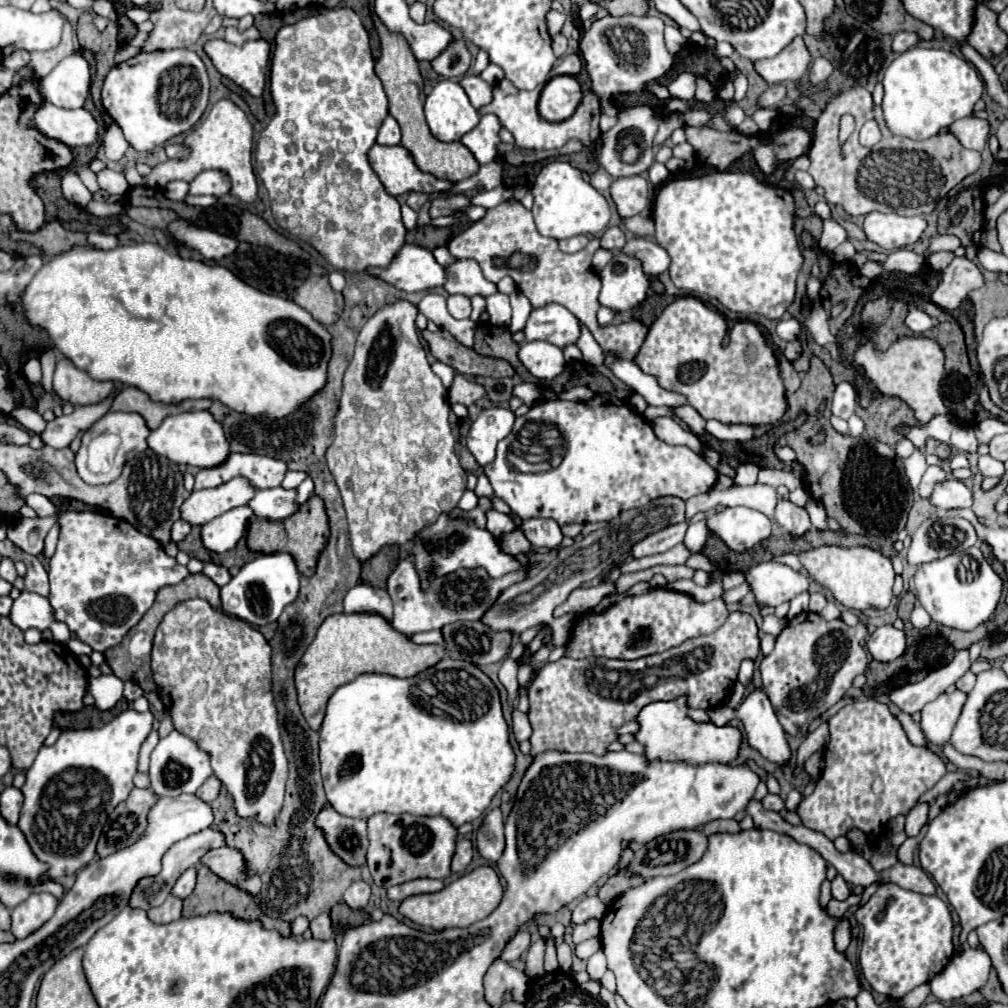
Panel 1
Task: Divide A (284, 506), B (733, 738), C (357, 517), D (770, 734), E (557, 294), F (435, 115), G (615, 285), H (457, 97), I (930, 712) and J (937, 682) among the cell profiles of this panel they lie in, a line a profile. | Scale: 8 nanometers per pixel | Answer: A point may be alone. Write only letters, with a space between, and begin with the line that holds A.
A
B
C
D
E
F H
G
I
J

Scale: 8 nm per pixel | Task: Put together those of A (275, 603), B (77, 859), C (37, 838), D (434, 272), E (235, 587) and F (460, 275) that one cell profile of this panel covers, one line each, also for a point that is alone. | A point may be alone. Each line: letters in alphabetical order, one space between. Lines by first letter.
A E
B C
D
F

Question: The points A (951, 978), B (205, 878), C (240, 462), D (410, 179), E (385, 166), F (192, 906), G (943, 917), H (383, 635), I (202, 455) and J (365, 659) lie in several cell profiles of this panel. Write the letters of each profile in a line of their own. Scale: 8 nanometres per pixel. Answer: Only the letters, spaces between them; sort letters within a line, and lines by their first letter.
A
B F
C
D E
G
H J
I

